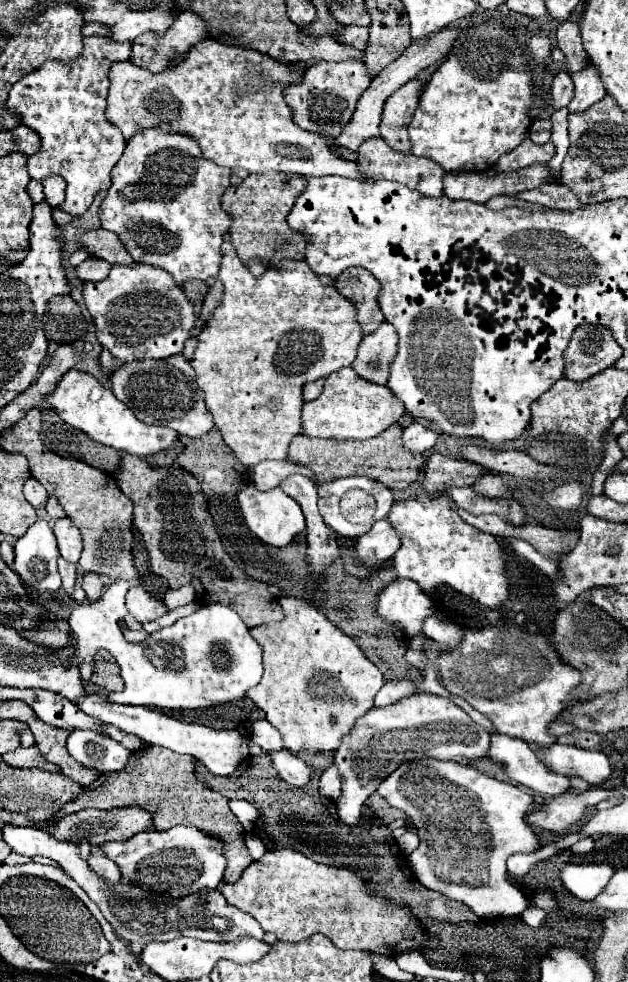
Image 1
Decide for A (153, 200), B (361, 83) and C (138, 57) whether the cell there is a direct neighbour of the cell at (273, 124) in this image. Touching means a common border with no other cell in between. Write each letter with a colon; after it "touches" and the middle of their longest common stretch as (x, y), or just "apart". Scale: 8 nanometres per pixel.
A: touches (190, 138)
B: touches (293, 112)
C: touches (148, 68)

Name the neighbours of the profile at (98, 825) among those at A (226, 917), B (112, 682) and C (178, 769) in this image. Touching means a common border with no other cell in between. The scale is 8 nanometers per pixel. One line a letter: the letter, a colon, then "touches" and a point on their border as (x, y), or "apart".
A: touches (63, 840)
B: apart
C: touches (111, 808)

